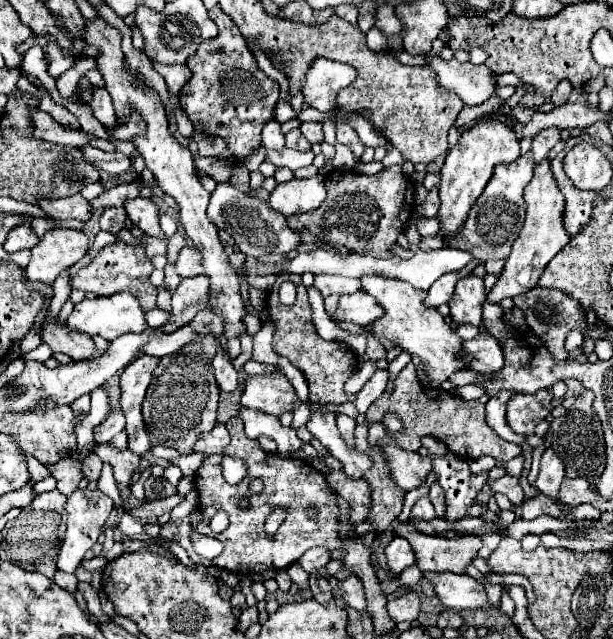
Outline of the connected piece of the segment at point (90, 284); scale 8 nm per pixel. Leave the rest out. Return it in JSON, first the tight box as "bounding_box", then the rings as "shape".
{"bounding_box":[72,242,158,312],"shape":[[[114,242],[114,244],[104,246],[100,250],[100,254],[94,258],[94,262],[88,264],[86,268],[82,268],[72,278],[72,286],[80,288],[84,292],[92,292],[94,296],[112,296],[118,292],[130,292],[138,298],[142,310],[148,312],[148,310],[156,308],[156,294],[158,294],[158,290],[150,282],[152,270],[154,270],[154,266],[152,266],[152,258],[146,256],[146,244],[128,246],[124,242]]]}

